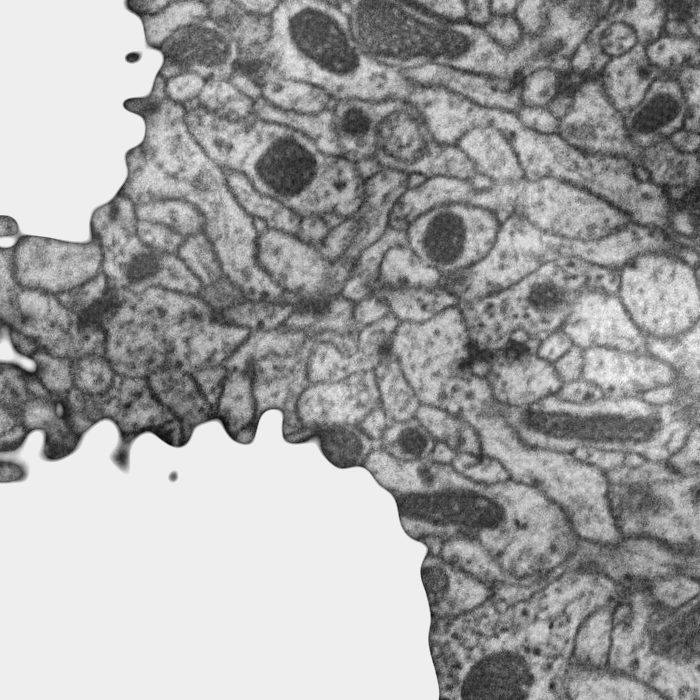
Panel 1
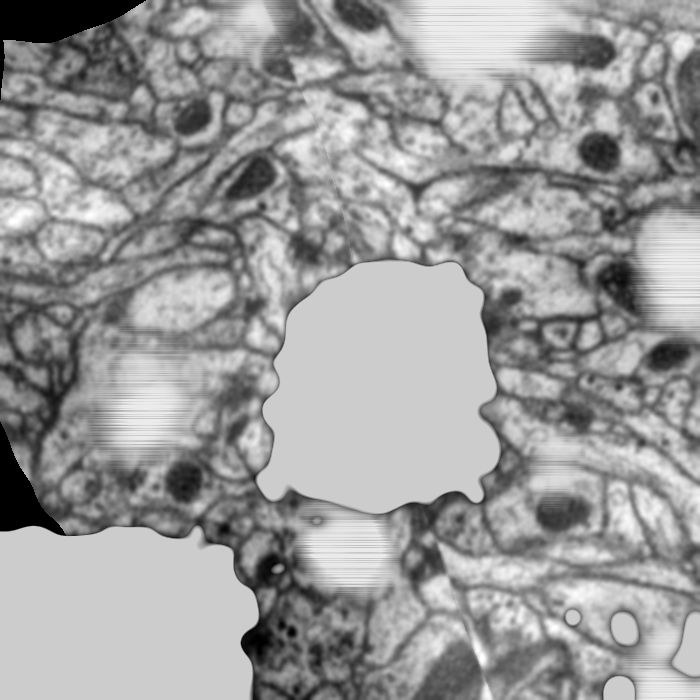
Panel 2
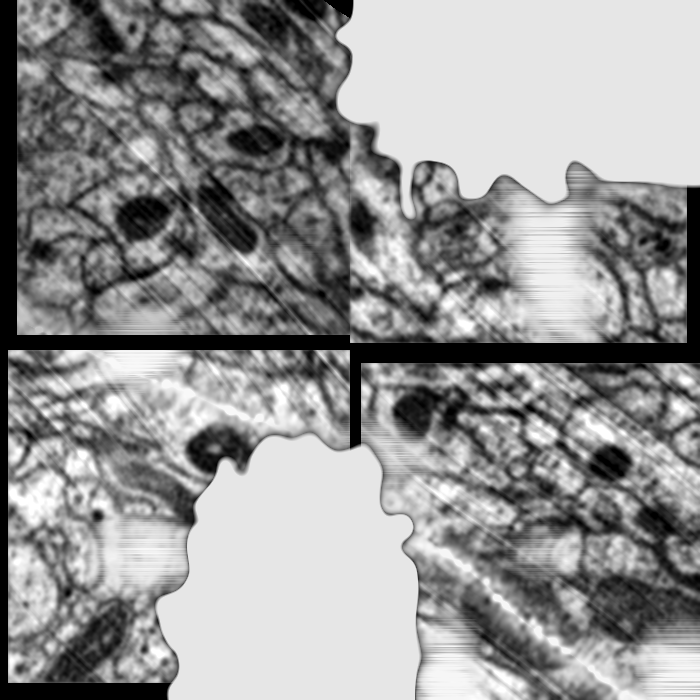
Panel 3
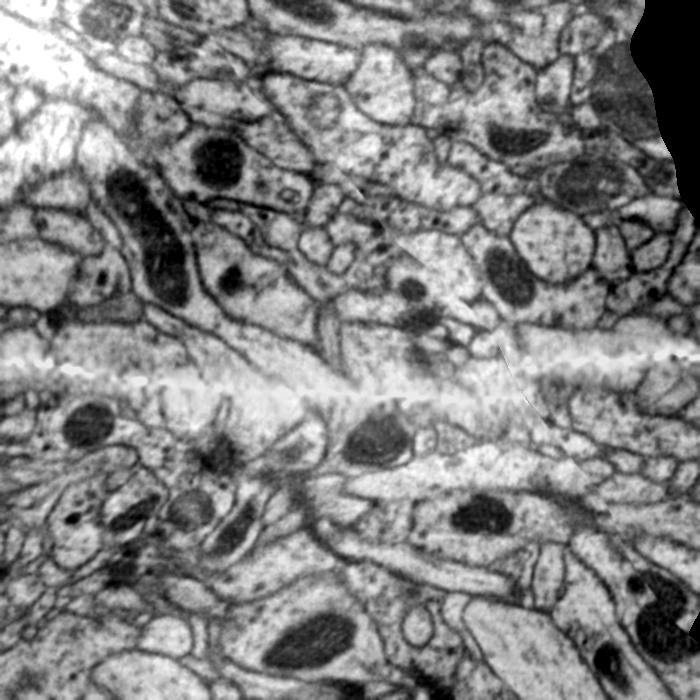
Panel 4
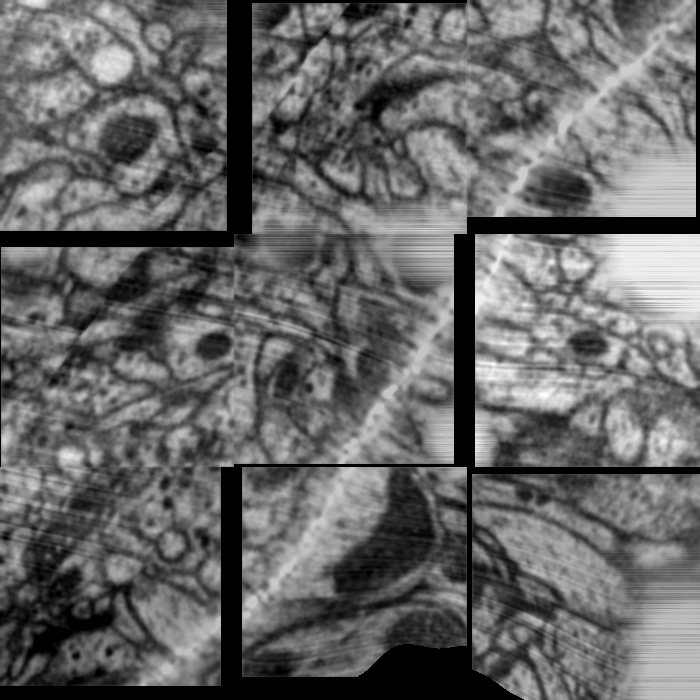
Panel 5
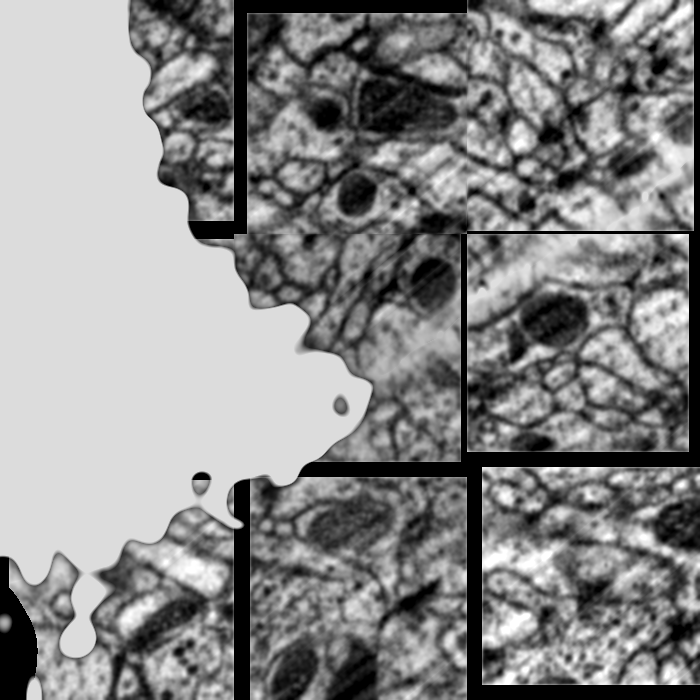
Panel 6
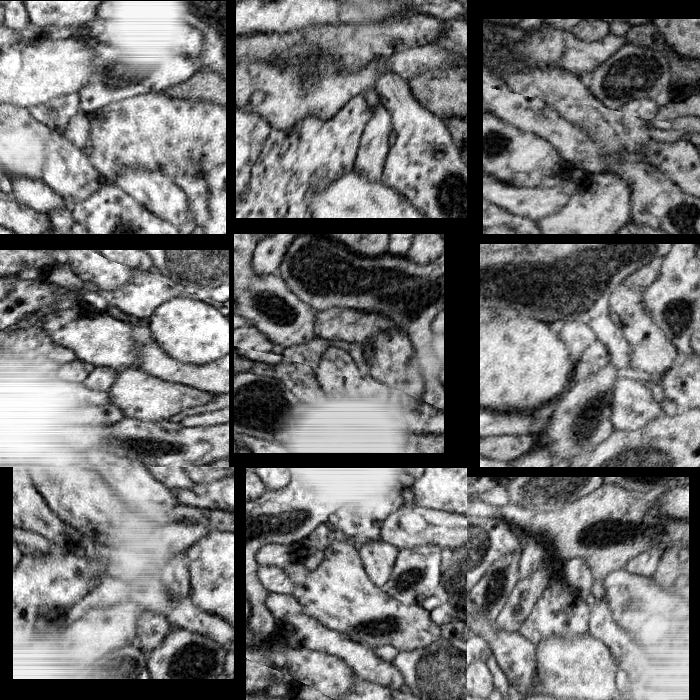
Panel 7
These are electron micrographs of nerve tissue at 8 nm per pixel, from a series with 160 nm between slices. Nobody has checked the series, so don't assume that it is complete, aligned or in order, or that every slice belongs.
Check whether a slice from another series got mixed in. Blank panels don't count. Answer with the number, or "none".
none

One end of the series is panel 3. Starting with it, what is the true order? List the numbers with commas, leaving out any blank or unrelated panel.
3, 5, 2, 4, 7, 1, 6

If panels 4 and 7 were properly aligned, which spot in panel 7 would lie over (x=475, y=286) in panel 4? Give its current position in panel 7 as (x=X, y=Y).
(x=106, y=345)

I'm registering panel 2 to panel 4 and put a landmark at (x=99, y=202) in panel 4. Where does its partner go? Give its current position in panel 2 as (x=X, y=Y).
(x=227, y=237)

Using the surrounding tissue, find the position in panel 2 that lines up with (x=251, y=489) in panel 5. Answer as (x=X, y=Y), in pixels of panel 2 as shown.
(x=336, y=633)

